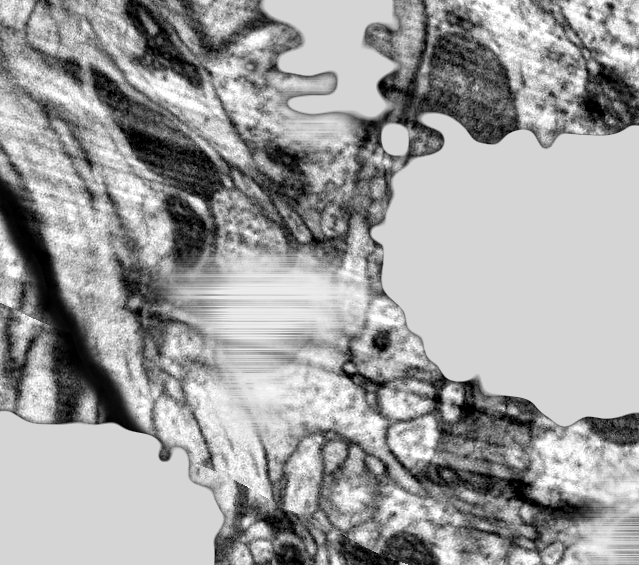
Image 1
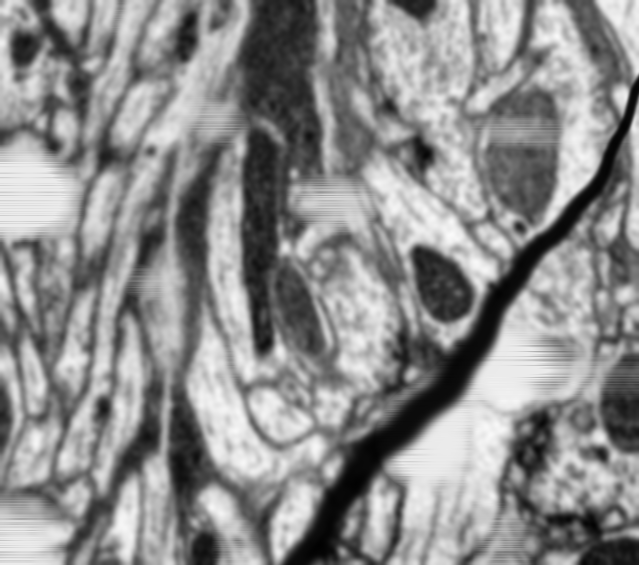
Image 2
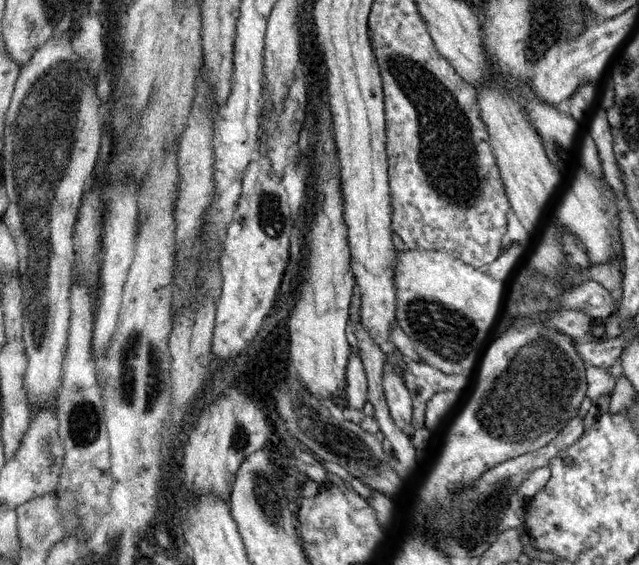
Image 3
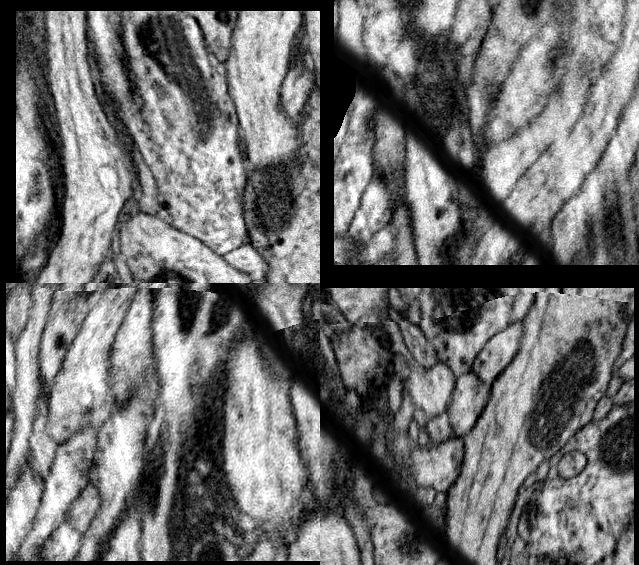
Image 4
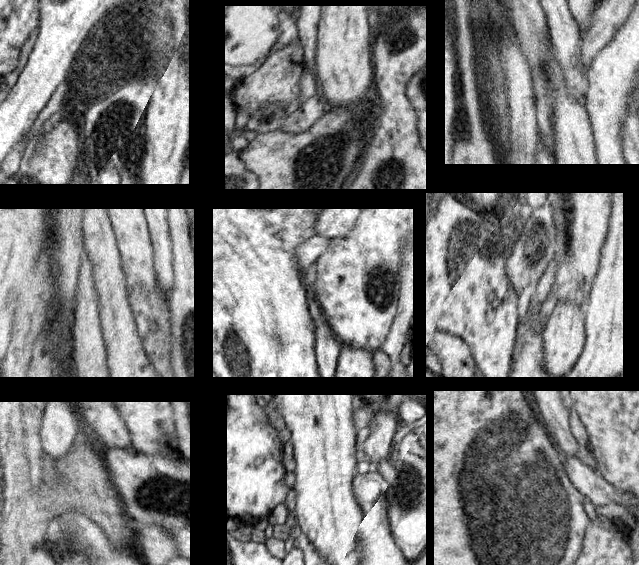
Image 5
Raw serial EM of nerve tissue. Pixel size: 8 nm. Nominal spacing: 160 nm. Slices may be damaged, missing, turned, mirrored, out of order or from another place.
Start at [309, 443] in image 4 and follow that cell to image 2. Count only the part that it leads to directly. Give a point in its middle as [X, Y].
[282, 423]

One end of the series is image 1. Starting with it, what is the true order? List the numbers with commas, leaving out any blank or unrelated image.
1, 5, 2, 4, 3

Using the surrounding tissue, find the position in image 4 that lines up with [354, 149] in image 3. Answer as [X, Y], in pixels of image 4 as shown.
[122, 133]

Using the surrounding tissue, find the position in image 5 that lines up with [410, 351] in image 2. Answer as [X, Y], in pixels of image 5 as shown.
[408, 338]

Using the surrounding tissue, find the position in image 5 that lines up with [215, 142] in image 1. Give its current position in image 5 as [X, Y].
[56, 64]

